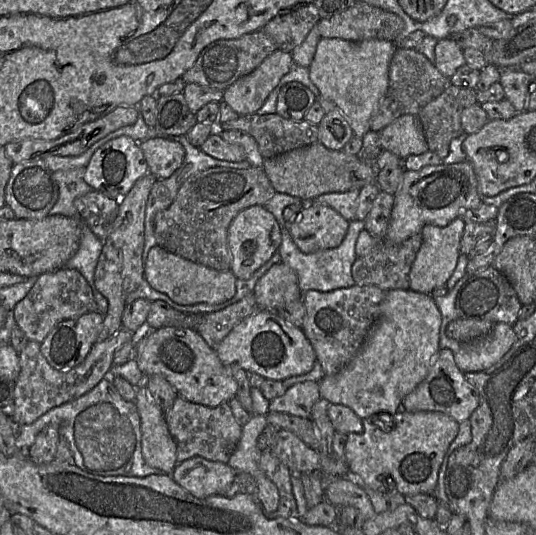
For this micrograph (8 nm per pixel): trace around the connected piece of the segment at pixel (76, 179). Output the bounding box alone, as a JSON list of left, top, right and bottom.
[50,168,93,218]

